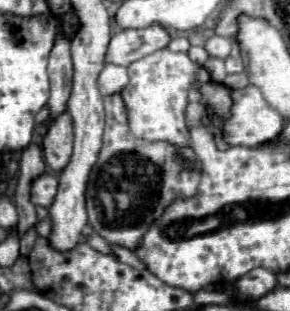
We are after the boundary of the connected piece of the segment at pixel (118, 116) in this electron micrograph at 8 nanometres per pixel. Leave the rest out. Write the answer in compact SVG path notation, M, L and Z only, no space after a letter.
M108 95L104 97L106 107L106 129L104 129L104 149L100 151L100 161L94 165L90 173L88 183L88 197L86 197L86 209L88 209L88 223L94 227L94 231L104 237L108 243L118 243L128 249L136 249L142 235L146 233L148 225L160 217L166 205L172 203L176 197L192 197L196 193L196 187L200 183L198 171L188 171L188 163L178 165L174 161L174 147L168 143L146 143L136 137L132 137L128 129L128 119L124 113L124 101L120 95Z

